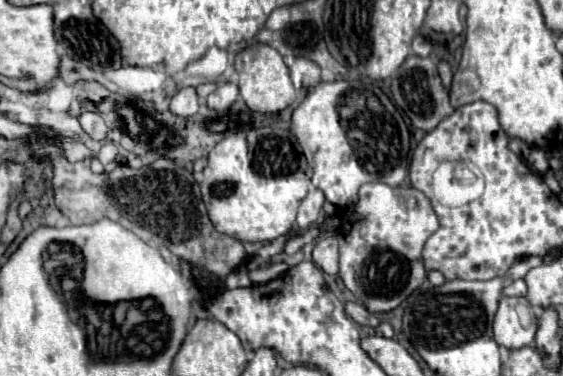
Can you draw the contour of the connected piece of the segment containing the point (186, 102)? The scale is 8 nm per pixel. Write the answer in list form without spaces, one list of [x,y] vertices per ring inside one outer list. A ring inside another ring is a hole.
[[[182,88],[172,100],[170,100],[170,110],[176,116],[192,116],[198,112],[200,98],[196,94],[196,88]]]

